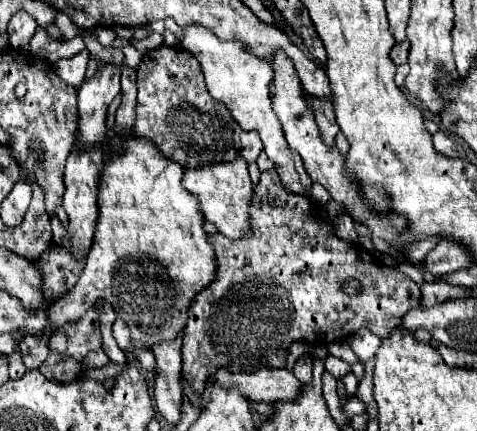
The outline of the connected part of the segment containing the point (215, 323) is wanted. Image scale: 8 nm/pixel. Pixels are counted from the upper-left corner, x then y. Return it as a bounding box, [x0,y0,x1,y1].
[183,169,421,393]

